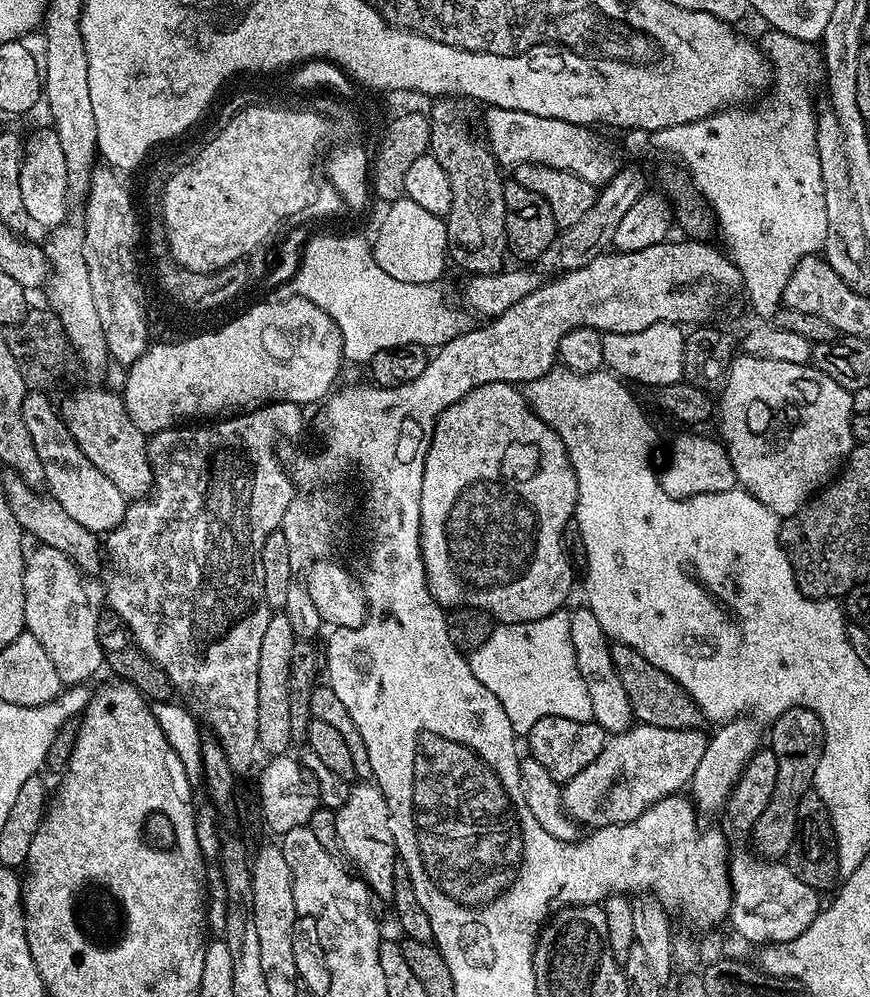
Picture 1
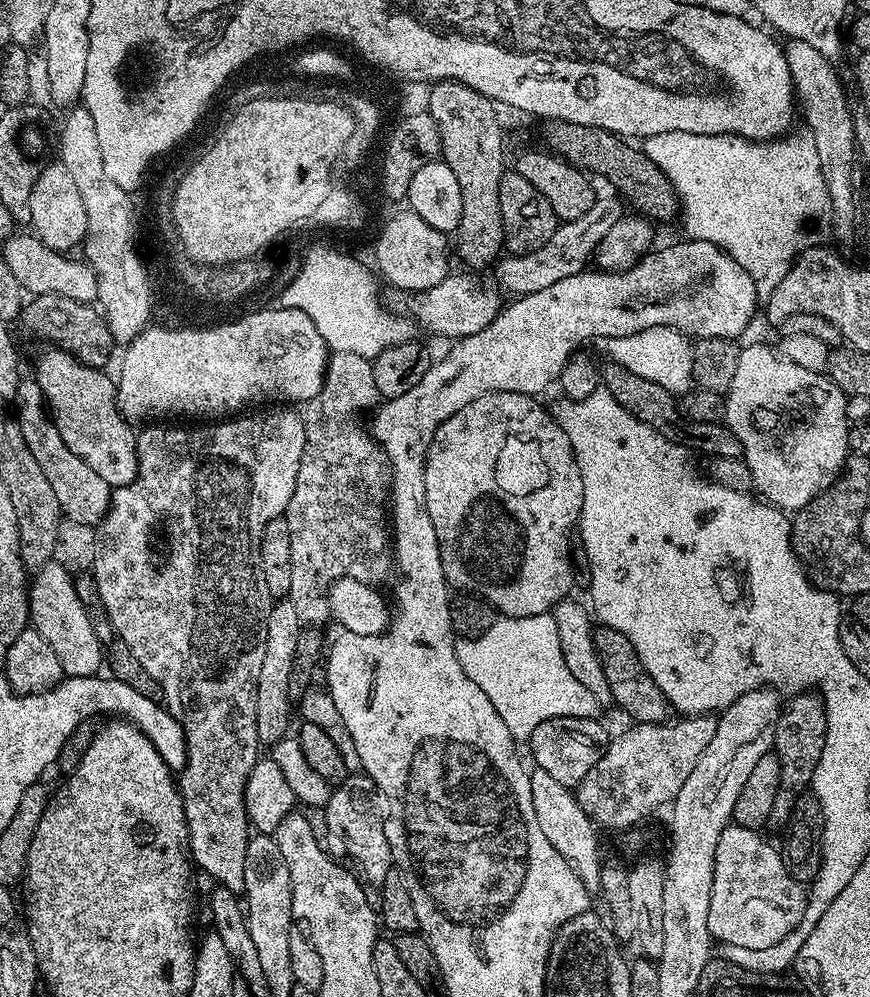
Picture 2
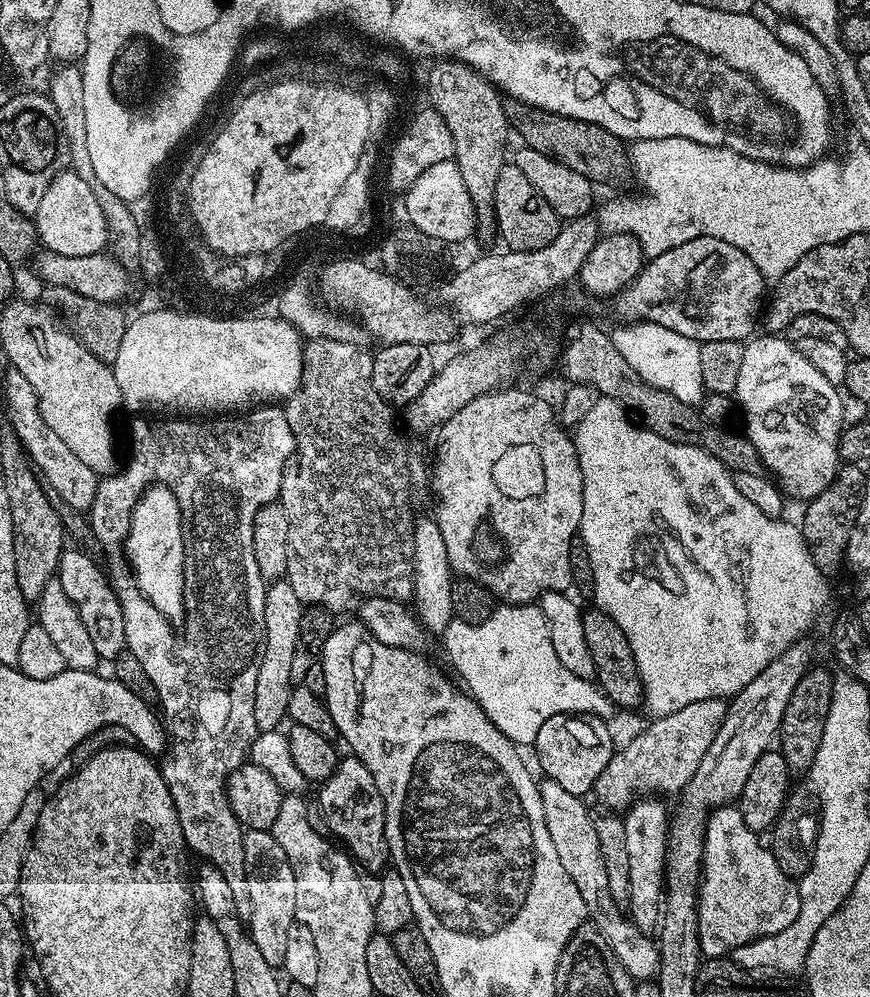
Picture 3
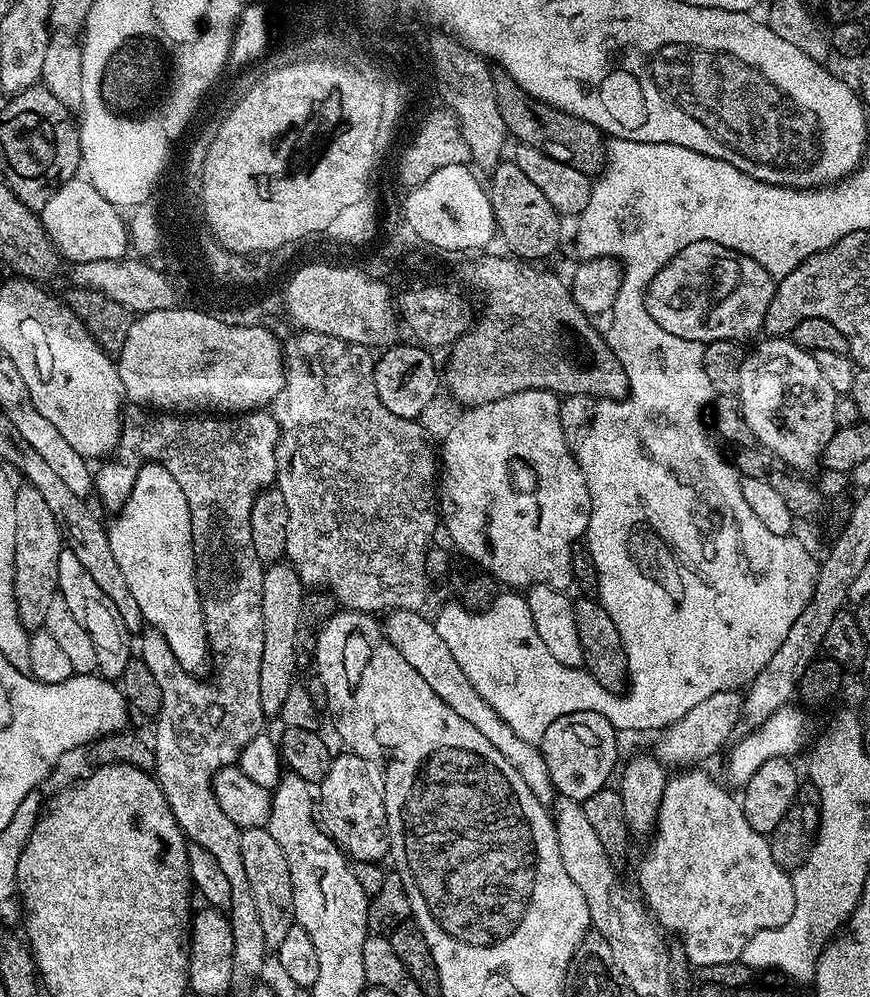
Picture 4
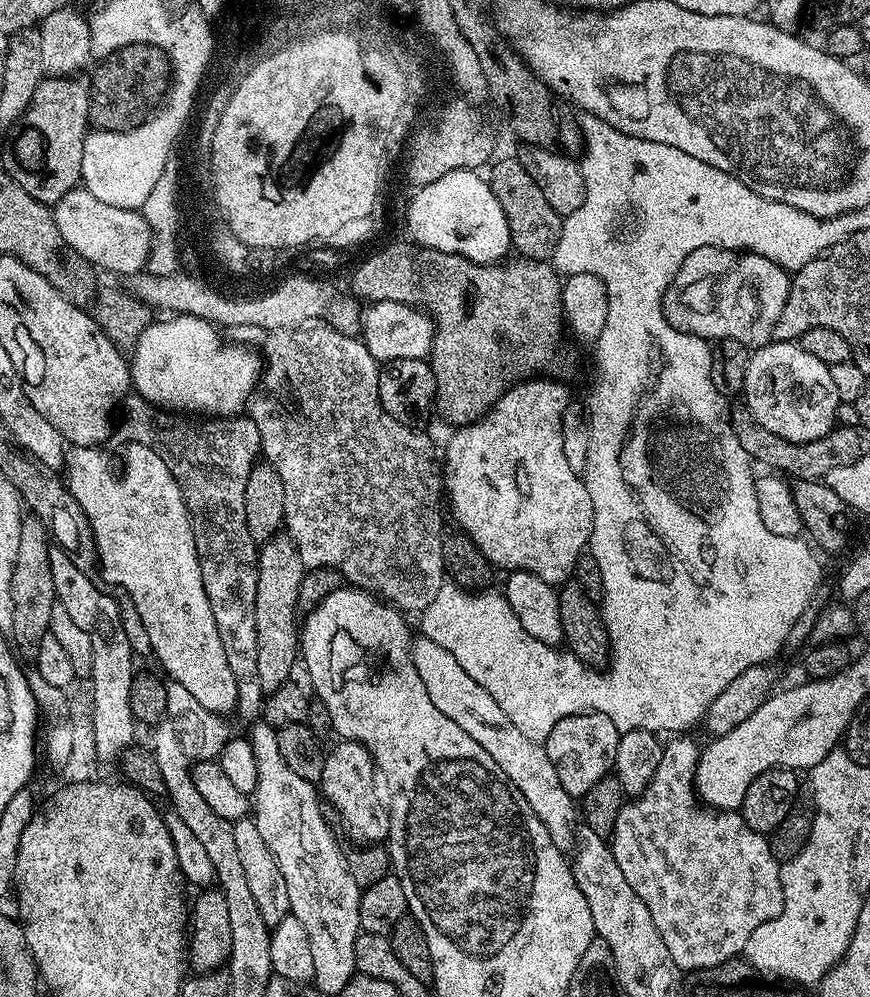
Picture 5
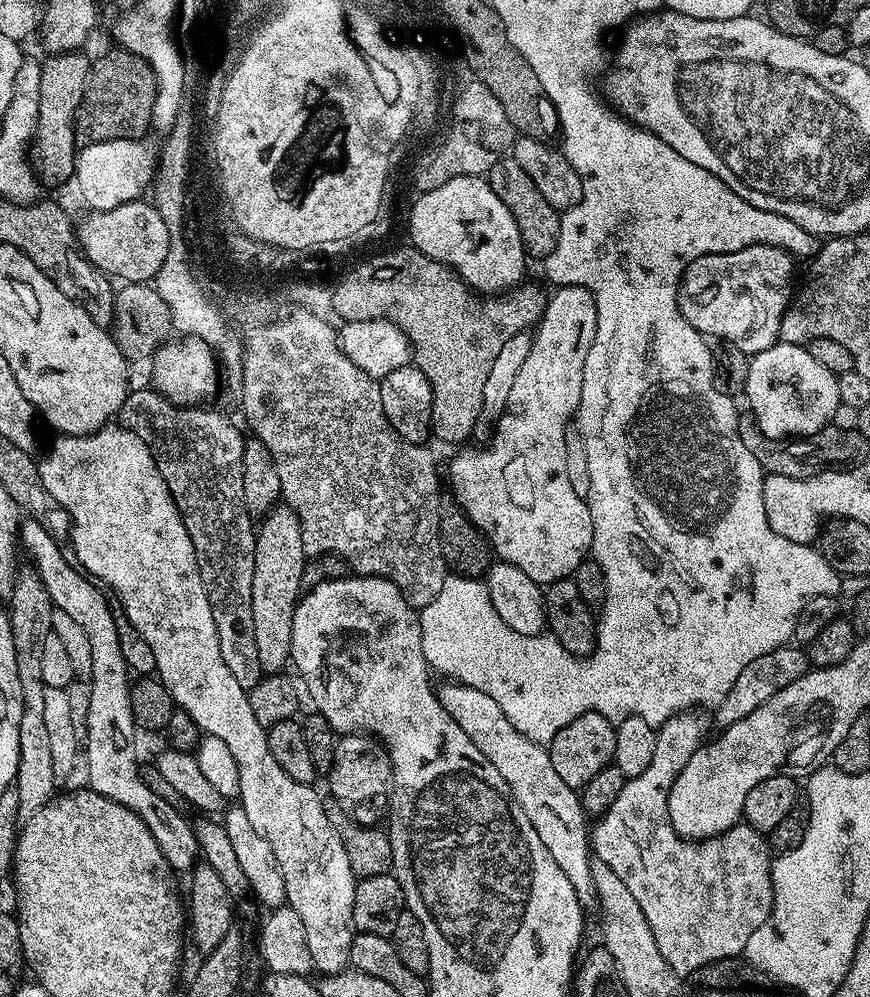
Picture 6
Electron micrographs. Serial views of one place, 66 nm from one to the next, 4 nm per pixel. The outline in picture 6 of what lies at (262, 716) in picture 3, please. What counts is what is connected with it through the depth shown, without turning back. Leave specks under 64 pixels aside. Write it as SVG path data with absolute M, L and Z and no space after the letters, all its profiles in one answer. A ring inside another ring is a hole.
M281 502L269 510L268 515L259 521L255 529L254 582L250 590L250 610L254 610L254 642L258 645L258 662L264 674L280 674L289 667L292 658L294 638L294 610L302 595L302 570L306 563L302 546L302 526L298 514Z

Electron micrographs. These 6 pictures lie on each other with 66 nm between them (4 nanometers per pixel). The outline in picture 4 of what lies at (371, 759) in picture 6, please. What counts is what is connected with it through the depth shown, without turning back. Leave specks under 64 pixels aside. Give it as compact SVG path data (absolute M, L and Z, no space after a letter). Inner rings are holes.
M347 750L333 755L326 778L318 785L318 820L341 852L361 864L374 864L389 855L384 793L372 785L367 760Z

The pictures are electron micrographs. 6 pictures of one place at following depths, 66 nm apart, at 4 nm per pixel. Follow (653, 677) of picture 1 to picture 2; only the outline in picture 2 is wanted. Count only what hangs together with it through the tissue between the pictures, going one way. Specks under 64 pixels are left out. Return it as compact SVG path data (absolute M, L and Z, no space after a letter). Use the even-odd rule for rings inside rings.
M603 626L597 627L595 631L593 631L592 637L594 638L594 646L598 650L598 660L602 662L602 672L606 674L606 682L608 683L608 689L612 694L612 704L615 705L615 707L620 707L621 710L629 716L629 721L635 722L637 724L665 723L665 721L669 719L668 712L670 713L670 705L668 703L668 699L665 698L665 696L662 694L662 690L658 690L658 686L654 682L654 678L650 678L650 674L642 666L642 662L638 658L638 650L634 650L634 646L630 646L630 638L626 638L626 634L618 634L618 630L614 630L613 628L606 628Z

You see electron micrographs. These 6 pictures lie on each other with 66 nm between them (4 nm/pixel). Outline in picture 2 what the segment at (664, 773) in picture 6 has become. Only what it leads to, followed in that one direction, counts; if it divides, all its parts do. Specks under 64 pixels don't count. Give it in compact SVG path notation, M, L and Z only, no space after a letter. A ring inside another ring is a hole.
M729 823L728 827L722 830L722 834L718 838L718 846L714 854L714 866L712 867L712 893L710 894L710 910L708 911L708 929L712 935L713 941L719 942L721 945L730 948L745 948L746 950L766 950L766 946L774 946L774 942L782 942L782 938L786 938L786 934L790 934L790 930L794 930L798 926L798 922L802 918L804 908L808 904L805 885L799 884L797 880L786 870L784 858L779 847L776 848L772 844L767 844L760 837L761 833L754 828L743 828L736 823Z

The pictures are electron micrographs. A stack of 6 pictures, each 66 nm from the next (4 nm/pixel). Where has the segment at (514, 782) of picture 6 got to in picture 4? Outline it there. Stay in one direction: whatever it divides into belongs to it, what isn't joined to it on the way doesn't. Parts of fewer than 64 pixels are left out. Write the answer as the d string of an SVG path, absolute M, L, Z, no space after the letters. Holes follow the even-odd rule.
M398 608L385 615L382 627L387 640L402 654L402 658L410 662L410 666L421 674L426 684L442 698L444 704L450 706L460 718L465 718L466 722L470 722L476 730L481 731L489 739L490 744L519 770L523 781L530 786L539 801L545 804L553 803L556 791L550 782L550 774L546 769L546 762L541 756L539 747L514 734L509 724L478 694L473 683L466 677L462 666L455 661L450 646L447 646L446 642L439 637L435 623L429 617L428 619L424 617L421 611Z

